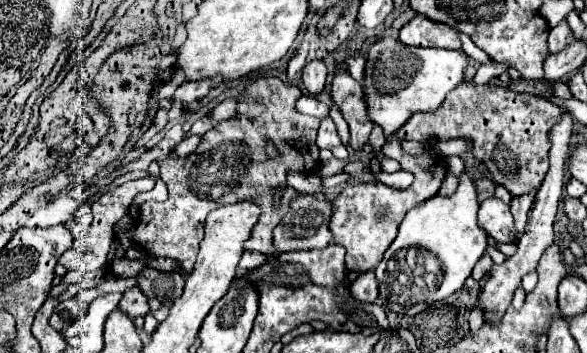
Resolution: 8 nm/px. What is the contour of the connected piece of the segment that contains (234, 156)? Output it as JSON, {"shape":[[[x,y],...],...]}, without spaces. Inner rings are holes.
{"shape":[[[261,77],[253,81],[249,89],[253,89],[253,99],[239,103],[237,119],[223,121],[207,131],[201,137],[201,145],[189,157],[167,157],[161,161],[161,179],[169,189],[169,199],[163,203],[147,201],[139,207],[135,241],[147,249],[159,245],[157,253],[161,257],[179,259],[187,273],[193,271],[207,213],[213,207],[233,205],[237,201],[249,199],[257,201],[261,207],[259,223],[245,241],[245,251],[273,255],[273,229],[277,221],[281,221],[281,207],[271,207],[271,189],[285,185],[291,171],[313,173],[319,167],[319,147],[315,145],[319,119],[295,111],[301,89],[277,77]],[[269,141],[277,147],[277,157],[267,155],[265,149]]]}

